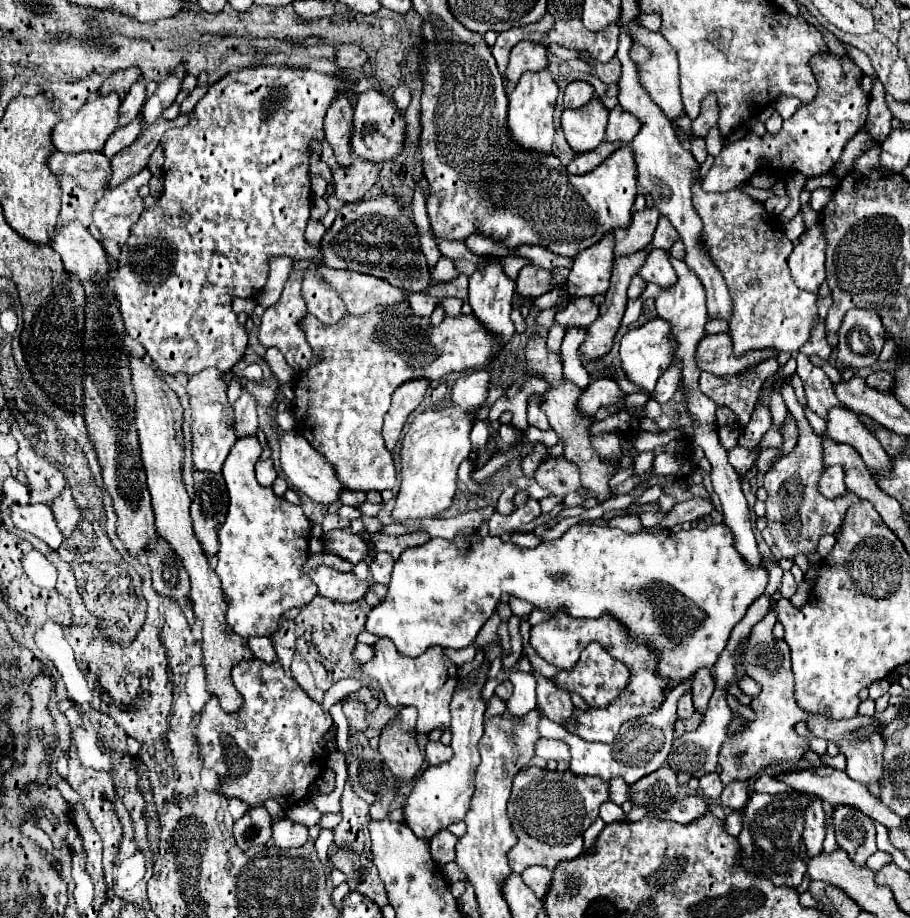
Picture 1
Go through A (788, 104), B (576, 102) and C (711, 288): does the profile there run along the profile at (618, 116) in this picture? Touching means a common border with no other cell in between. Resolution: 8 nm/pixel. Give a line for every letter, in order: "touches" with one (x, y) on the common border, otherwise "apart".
A: apart
B: apart
C: touches (636, 117)

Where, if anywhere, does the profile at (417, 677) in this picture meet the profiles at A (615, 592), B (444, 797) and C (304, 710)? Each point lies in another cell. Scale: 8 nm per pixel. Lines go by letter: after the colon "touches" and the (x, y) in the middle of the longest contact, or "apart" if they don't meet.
A: touches (406, 654)
B: touches (449, 707)
C: apart

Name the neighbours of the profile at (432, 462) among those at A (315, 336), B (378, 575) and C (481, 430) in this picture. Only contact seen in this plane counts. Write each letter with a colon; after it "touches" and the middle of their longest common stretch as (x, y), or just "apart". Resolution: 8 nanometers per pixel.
A: touches (474, 370)
B: apart
C: touches (470, 432)

